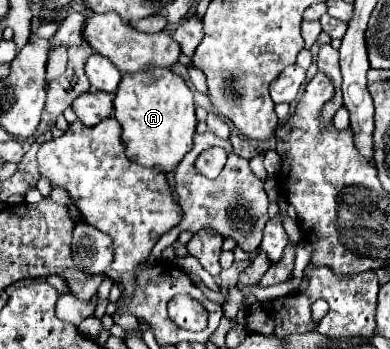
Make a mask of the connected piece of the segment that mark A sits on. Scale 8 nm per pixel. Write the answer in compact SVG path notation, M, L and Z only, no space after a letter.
M148 68L136 74L126 74L118 86L116 98L114 98L114 116L122 126L122 142L126 148L128 160L134 160L136 164L142 166L154 166L160 172L168 174L176 170L184 154L192 150L192 136L196 132L196 116L194 116L194 100L192 92L186 86L186 82L176 76L168 68Z

